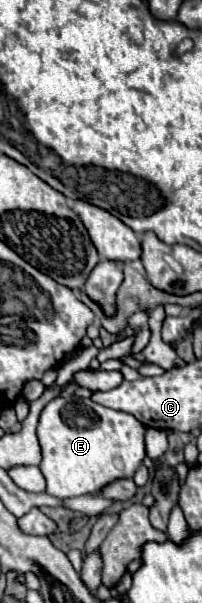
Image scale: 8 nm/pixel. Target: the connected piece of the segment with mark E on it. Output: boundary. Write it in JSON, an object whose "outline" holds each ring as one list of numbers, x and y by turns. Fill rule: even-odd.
{"outline":[[53,398,39,416,37,436,43,450,43,460,39,468,47,482,45,492,61,500,83,494,97,494,103,486,117,478,131,478,145,458,145,426,135,416,105,408,89,398]]}

